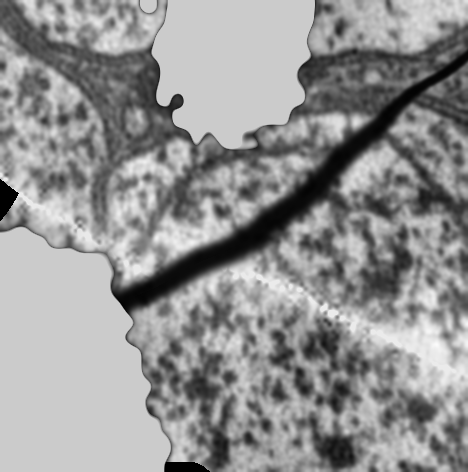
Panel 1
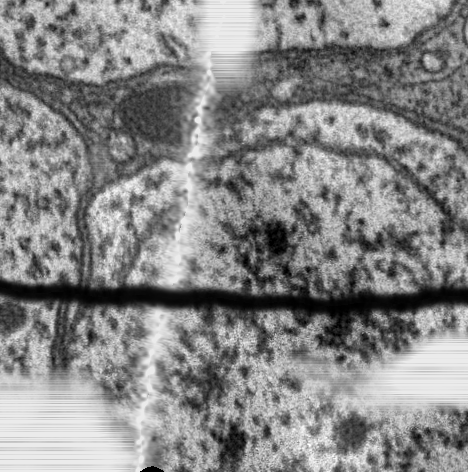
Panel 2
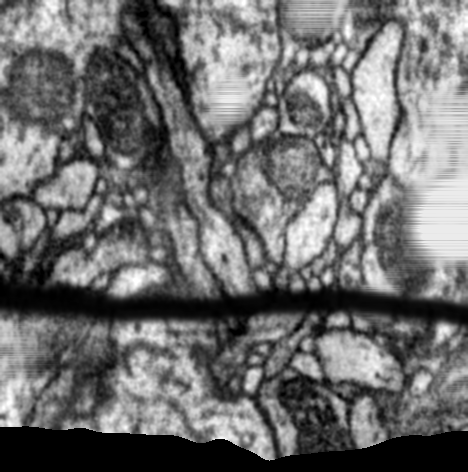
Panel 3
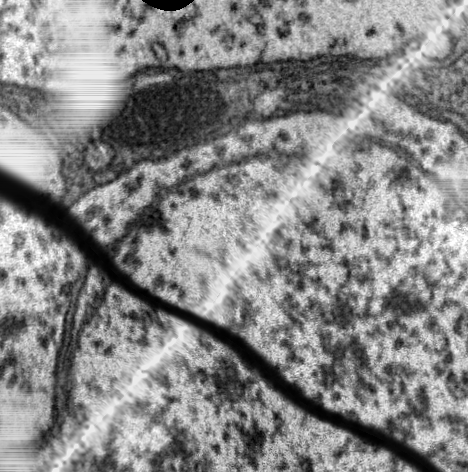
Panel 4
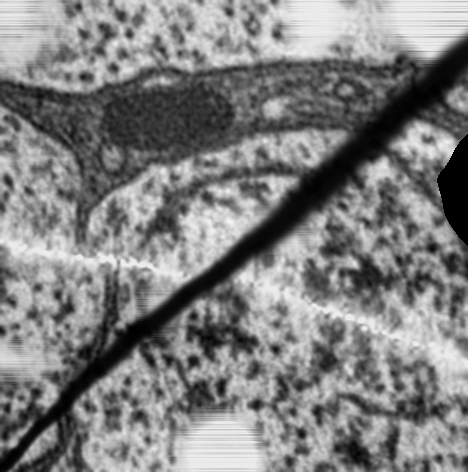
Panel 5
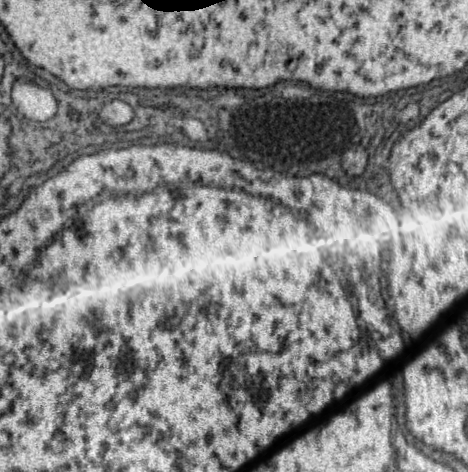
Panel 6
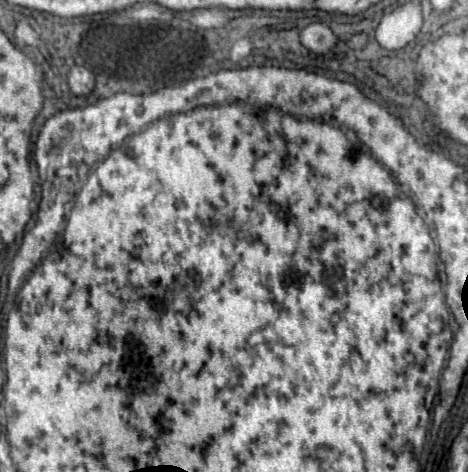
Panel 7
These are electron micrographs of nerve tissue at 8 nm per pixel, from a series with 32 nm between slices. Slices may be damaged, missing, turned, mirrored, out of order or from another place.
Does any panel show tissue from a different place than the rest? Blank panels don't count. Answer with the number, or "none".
3

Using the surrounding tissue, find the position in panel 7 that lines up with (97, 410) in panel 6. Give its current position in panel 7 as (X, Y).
(317, 327)

